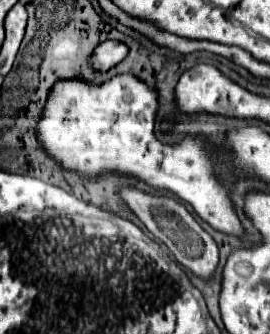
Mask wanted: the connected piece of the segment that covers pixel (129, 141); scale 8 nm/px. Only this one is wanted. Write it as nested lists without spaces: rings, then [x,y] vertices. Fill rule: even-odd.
[[[123,73],[115,75],[103,85],[83,85],[81,81],[61,81],[57,87],[53,87],[49,95],[49,103],[45,105],[43,119],[37,125],[37,137],[41,139],[43,147],[57,159],[63,167],[67,169],[77,169],[79,175],[95,179],[101,171],[111,169],[119,171],[121,175],[133,175],[141,181],[145,181],[151,187],[157,189],[169,189],[175,193],[181,201],[191,203],[195,213],[207,221],[211,227],[223,233],[231,235],[241,235],[241,223],[233,211],[233,205],[229,201],[229,189],[223,187],[215,177],[213,177],[213,163],[209,159],[209,151],[201,147],[199,139],[183,139],[183,143],[169,147],[157,141],[153,135],[153,125],[155,125],[155,109],[157,109],[157,93],[147,85],[141,83],[137,77]]]

